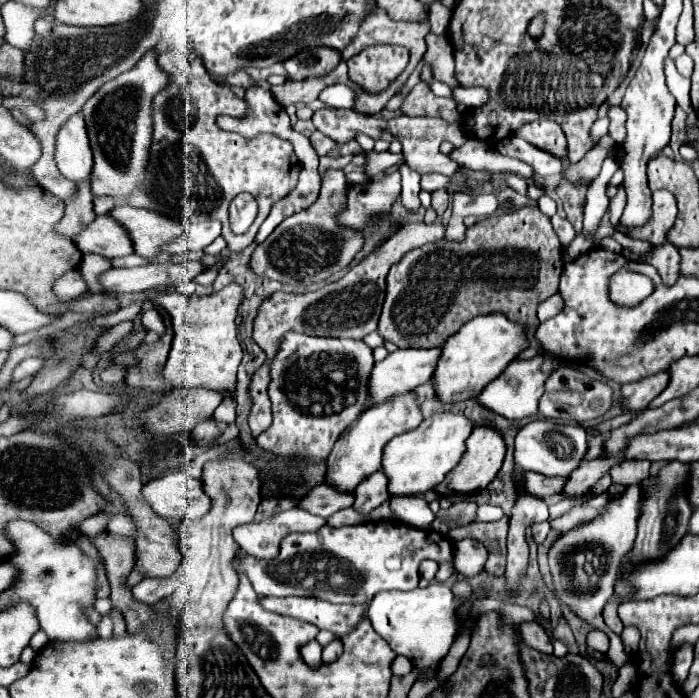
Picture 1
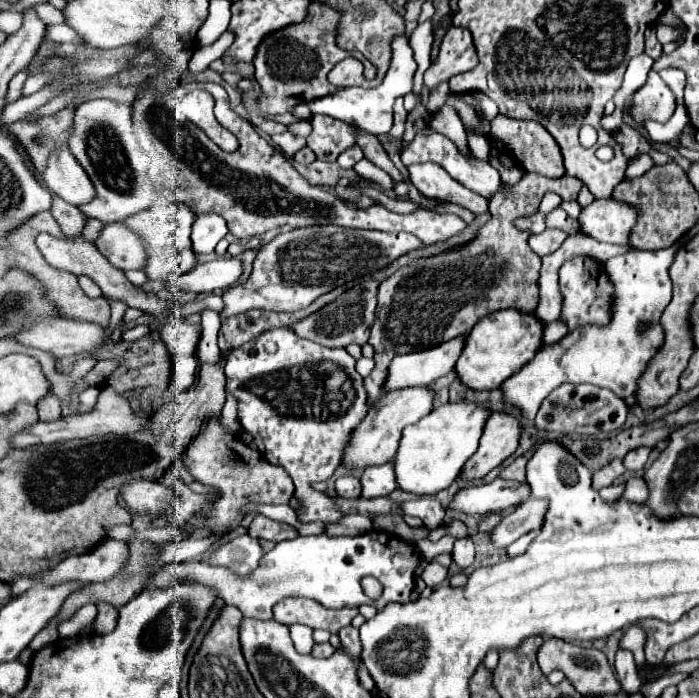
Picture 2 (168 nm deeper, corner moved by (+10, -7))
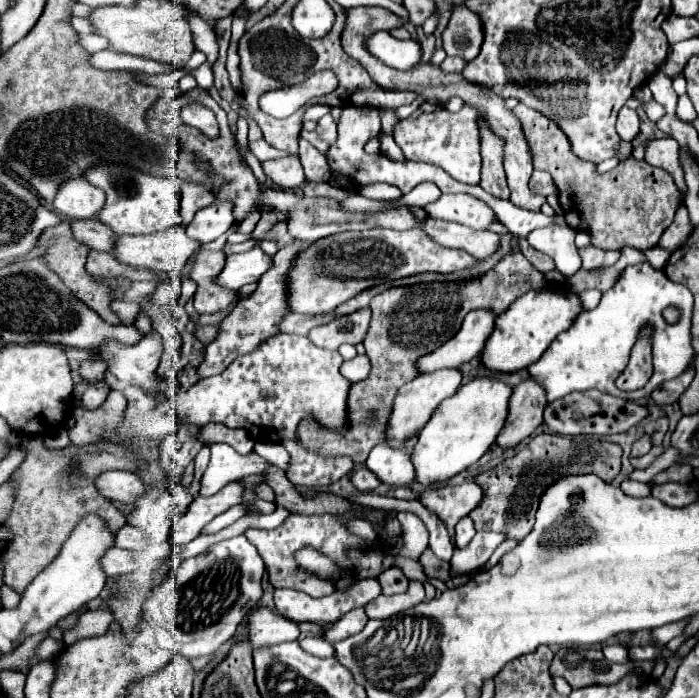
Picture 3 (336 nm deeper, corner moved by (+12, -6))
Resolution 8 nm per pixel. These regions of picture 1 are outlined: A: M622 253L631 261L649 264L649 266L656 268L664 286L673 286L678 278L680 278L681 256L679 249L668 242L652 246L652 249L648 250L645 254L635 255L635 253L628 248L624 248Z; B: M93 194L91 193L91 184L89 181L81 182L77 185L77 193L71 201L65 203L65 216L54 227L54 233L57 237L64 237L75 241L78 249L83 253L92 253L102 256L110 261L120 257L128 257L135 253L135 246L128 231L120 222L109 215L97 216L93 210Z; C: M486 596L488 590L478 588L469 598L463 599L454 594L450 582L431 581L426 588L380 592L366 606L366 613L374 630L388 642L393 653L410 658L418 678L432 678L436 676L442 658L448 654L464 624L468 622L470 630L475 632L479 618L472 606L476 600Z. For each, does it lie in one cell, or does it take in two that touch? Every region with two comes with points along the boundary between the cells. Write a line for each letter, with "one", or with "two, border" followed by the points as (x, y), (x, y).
A: one
B: two, border (97, 216), (85, 228), (75, 240)
C: one

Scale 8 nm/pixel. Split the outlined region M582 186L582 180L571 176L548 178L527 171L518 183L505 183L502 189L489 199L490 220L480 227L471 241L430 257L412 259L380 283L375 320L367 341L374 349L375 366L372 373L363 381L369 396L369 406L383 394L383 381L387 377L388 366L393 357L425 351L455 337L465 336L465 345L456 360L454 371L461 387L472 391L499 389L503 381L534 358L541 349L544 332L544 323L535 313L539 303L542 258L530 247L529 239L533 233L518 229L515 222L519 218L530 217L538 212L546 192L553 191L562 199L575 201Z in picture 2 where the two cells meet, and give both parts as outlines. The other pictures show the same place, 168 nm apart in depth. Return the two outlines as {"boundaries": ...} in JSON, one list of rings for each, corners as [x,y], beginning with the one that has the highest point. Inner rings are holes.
{"boundaries":[[[[527,171],[518,183],[505,183],[502,189],[499,189],[498,193],[489,199],[490,220],[480,227],[471,241],[453,249],[430,255],[430,257],[412,259],[407,265],[400,267],[380,283],[375,320],[367,341],[374,349],[375,366],[372,373],[363,381],[369,396],[369,406],[372,406],[373,401],[383,394],[383,381],[387,377],[388,366],[393,357],[425,351],[455,337],[470,334],[474,324],[490,313],[511,308],[521,310],[521,313],[535,313],[539,303],[539,277],[542,258],[530,247],[529,239],[533,233],[518,229],[515,222],[519,218],[530,217],[538,212],[546,192],[553,191],[558,193],[562,199],[575,201],[582,186],[582,180],[571,176],[548,178],[539,173]]],[[[514,308],[504,309],[482,317],[465,335],[465,345],[454,367],[461,387],[472,391],[493,391],[513,376],[541,349],[544,323],[536,313],[521,313]]]]}

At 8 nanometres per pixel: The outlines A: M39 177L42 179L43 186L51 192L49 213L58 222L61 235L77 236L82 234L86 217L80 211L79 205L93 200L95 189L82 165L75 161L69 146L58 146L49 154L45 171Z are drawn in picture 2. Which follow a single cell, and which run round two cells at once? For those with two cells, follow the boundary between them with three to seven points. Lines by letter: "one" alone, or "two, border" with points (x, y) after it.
A: two, border (51, 194), (54, 193), (67, 202), (78, 206)

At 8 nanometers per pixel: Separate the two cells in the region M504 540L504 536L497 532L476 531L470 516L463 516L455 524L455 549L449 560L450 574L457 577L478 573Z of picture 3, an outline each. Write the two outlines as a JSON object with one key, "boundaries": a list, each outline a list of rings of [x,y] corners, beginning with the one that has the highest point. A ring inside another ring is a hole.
{"boundaries":[[[[463,516],[463,519],[460,519],[455,524],[455,541],[454,546],[458,548],[464,548],[468,546],[468,543],[472,541],[472,537],[475,536],[476,529],[473,523],[473,520],[470,519],[470,516]]],[[[476,531],[468,546],[455,547],[452,558],[449,560],[450,574],[457,577],[478,573],[484,569],[492,553],[504,540],[504,536],[497,532]]]]}

